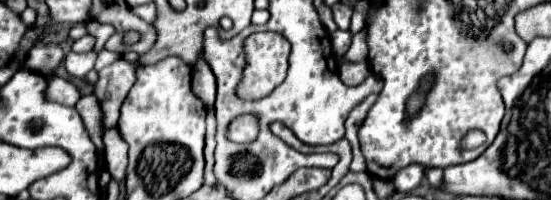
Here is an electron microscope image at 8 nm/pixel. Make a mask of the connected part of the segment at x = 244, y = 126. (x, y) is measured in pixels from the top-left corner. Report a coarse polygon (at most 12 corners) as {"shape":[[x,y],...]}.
{"shape":[[241,116],[227,136],[233,142],[251,142],[257,136],[257,118]]}

